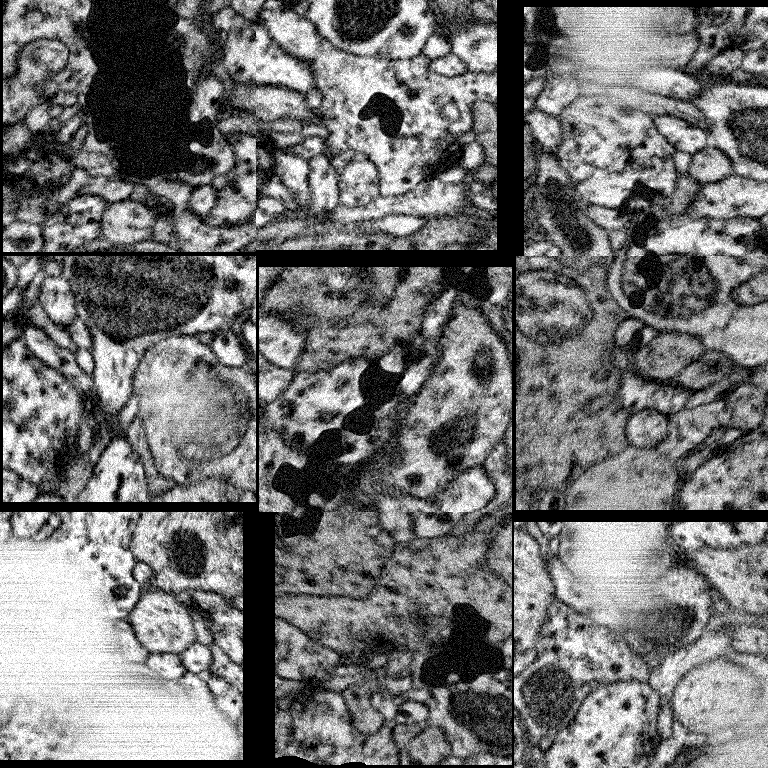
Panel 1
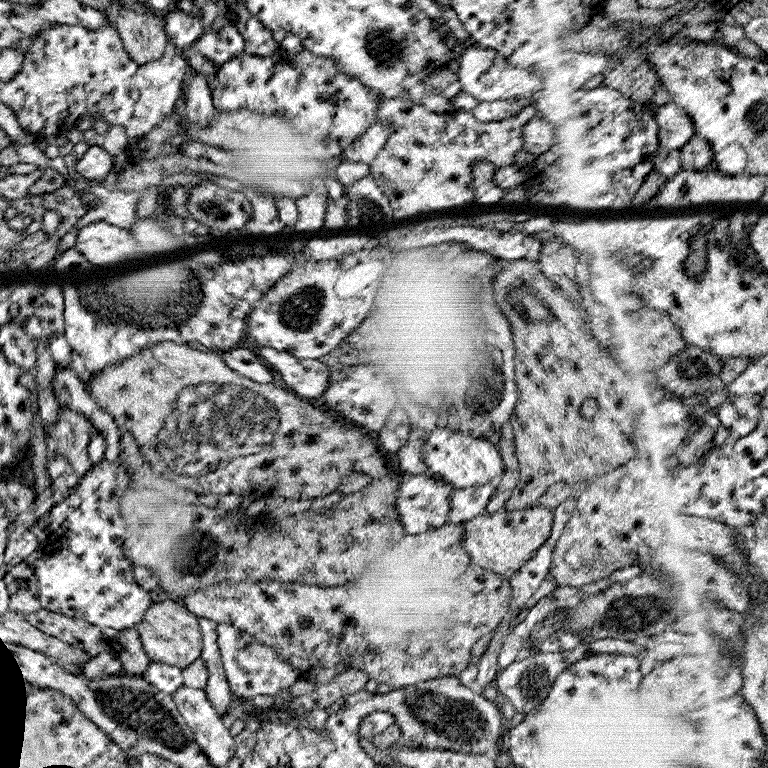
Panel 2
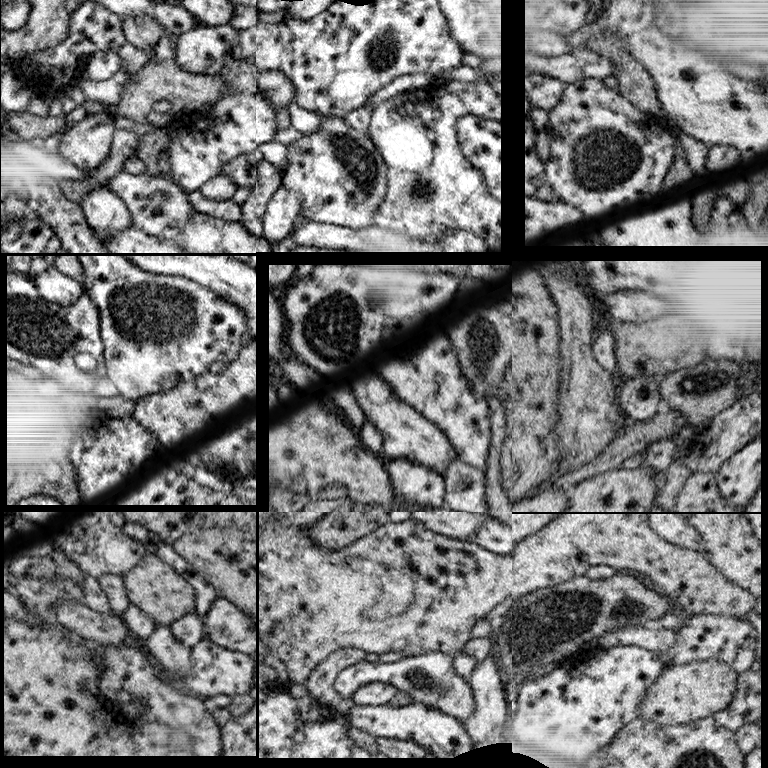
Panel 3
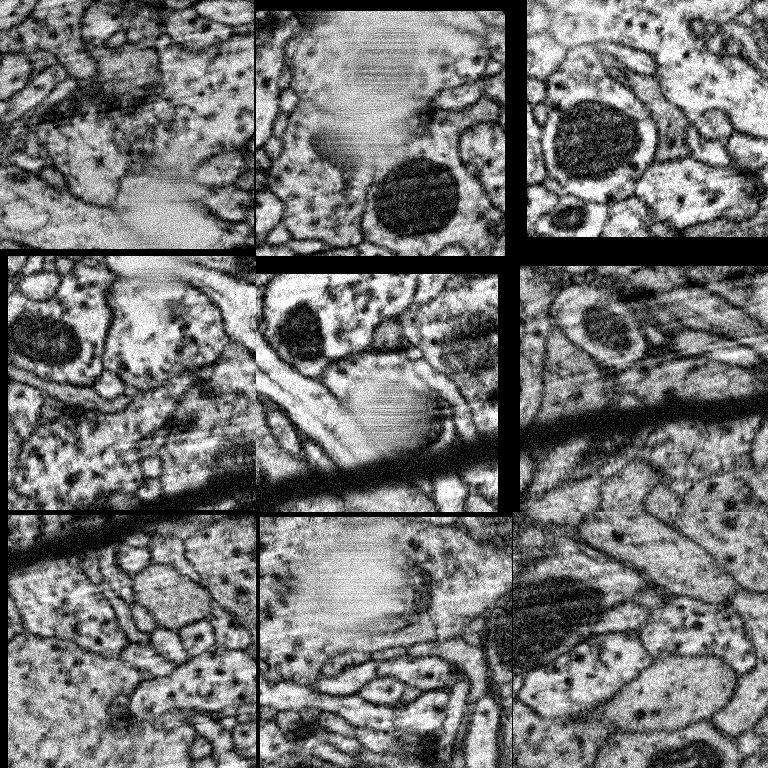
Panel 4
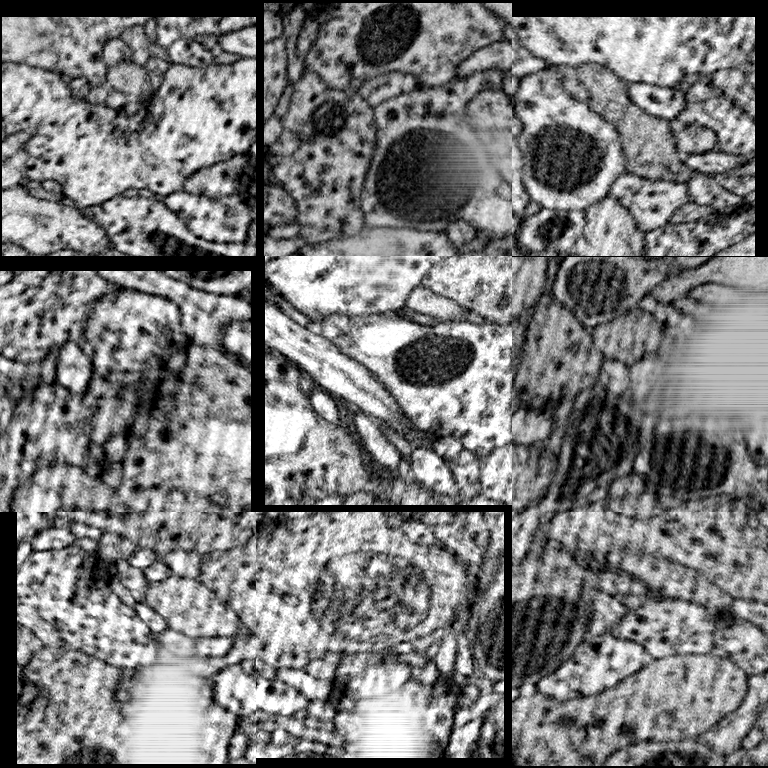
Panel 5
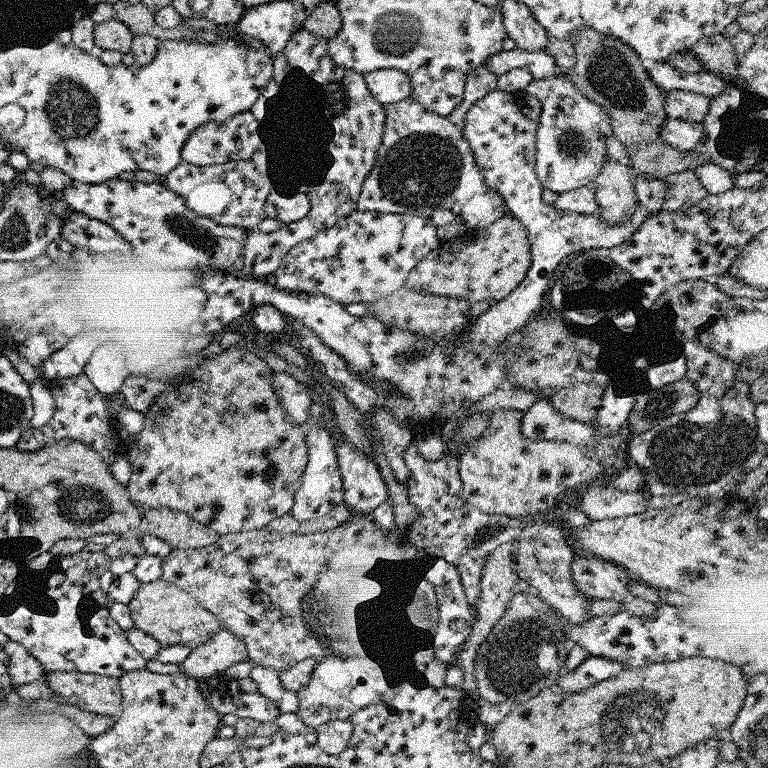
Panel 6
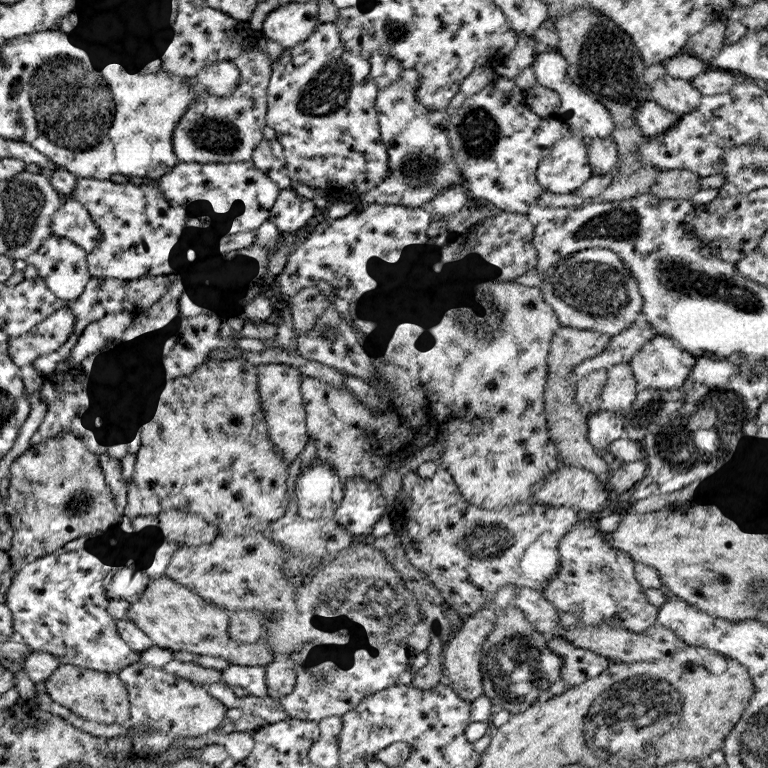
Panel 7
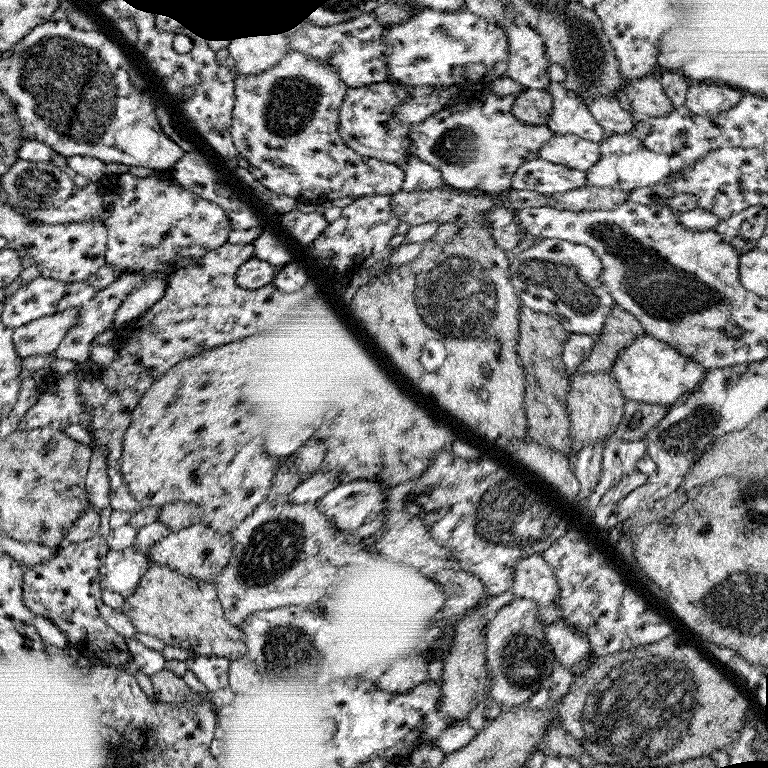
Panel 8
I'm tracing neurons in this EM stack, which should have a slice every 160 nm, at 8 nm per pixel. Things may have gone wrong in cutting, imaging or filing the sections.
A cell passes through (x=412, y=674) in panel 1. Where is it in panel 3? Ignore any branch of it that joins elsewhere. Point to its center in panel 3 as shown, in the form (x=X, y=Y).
(x=409, y=590)

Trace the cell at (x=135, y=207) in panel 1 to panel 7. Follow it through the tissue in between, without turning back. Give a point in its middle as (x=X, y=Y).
(x=88, y=110)

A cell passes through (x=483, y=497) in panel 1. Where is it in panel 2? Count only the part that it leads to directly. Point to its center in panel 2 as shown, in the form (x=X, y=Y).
(x=455, y=456)

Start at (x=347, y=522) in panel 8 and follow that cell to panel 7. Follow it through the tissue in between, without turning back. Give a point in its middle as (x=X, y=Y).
(x=363, y=504)

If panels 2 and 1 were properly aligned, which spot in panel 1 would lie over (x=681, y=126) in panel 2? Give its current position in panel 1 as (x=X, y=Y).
(x=693, y=139)

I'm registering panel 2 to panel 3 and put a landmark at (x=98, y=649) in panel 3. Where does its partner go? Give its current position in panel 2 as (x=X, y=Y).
(x=116, y=692)

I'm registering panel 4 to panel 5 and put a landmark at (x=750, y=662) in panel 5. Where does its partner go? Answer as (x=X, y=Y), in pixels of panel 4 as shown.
(x=740, y=658)

